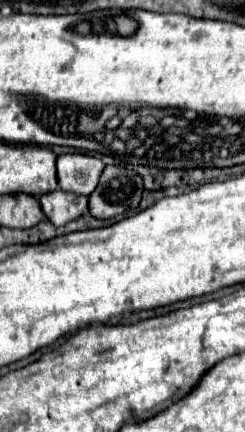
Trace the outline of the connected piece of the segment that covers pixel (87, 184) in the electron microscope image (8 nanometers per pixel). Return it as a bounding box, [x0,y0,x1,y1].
[58,153,104,195]

